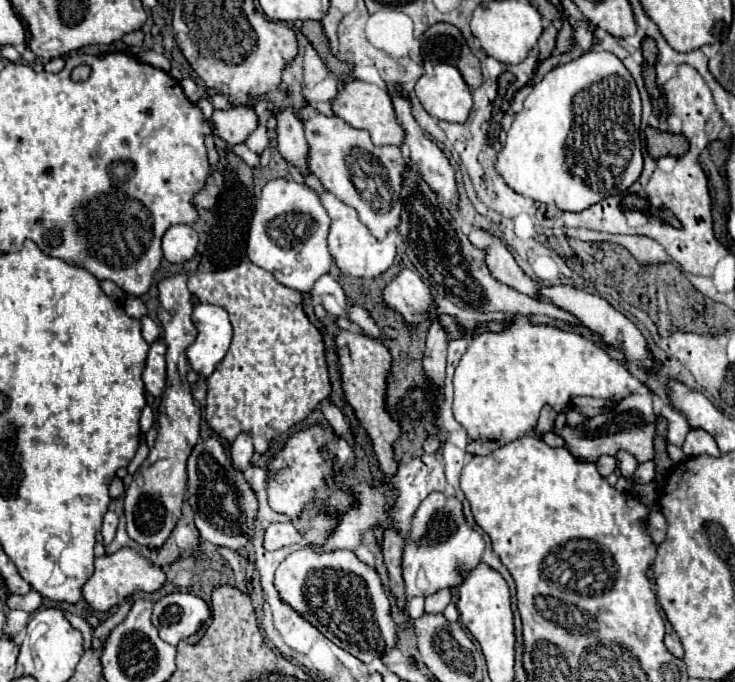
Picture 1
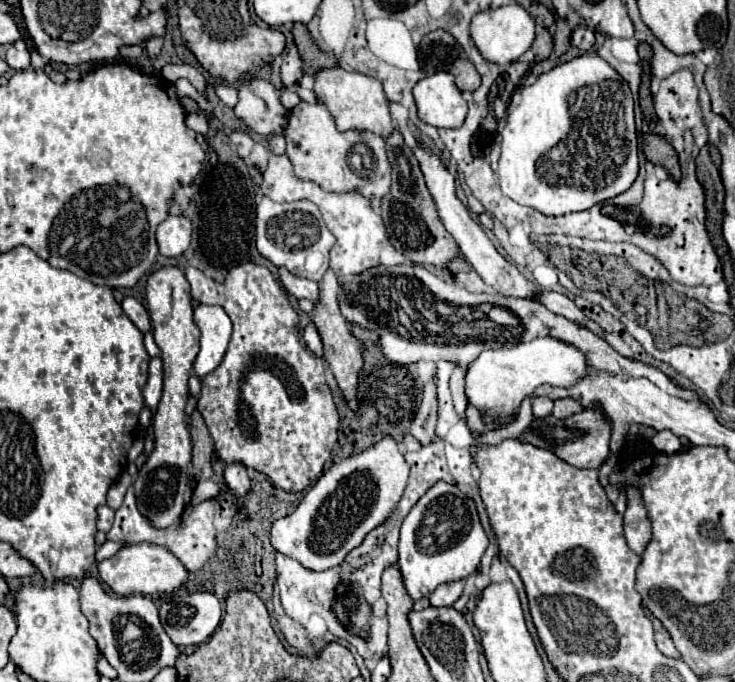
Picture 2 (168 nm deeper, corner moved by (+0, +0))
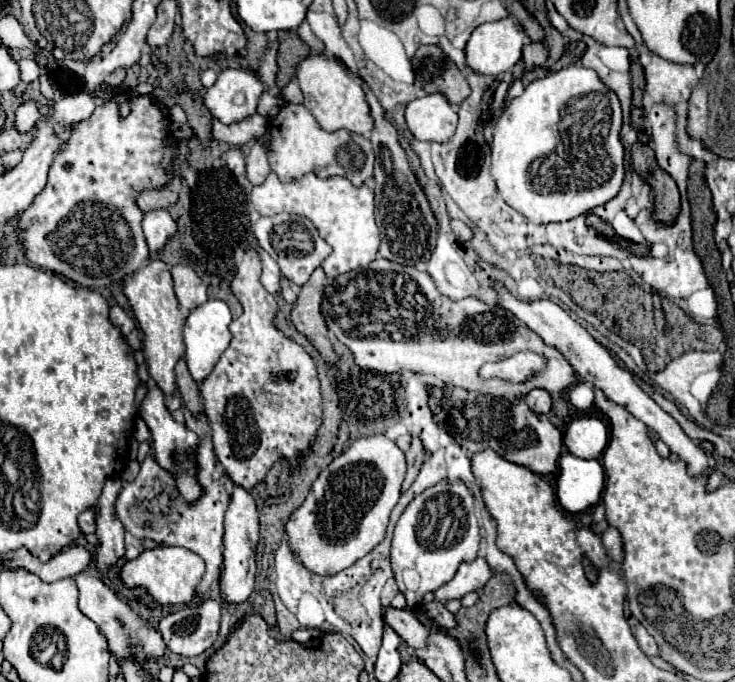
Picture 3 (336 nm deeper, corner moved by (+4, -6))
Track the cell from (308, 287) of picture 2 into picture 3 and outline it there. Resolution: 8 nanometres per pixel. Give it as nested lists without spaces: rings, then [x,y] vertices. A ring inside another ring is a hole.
[[[258,248],[258,254],[262,256],[262,276],[260,276],[260,282],[262,286],[270,292],[270,294],[280,294],[280,280],[282,280],[282,274],[280,274],[280,268],[278,264],[262,250]]]

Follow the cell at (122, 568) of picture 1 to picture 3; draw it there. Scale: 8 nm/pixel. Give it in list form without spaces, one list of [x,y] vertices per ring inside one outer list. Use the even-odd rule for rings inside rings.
[[[158,546],[142,550],[134,560],[120,568],[120,580],[126,588],[144,588],[160,604],[188,604],[194,598],[194,588],[204,574],[204,560],[186,548]]]

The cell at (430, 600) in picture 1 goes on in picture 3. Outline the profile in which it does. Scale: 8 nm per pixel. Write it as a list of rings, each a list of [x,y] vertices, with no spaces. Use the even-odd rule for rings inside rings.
[[[480,556],[474,562],[462,564],[454,576],[454,580],[450,580],[448,584],[444,584],[442,588],[438,588],[438,592],[434,592],[434,598],[442,604],[446,604],[452,598],[464,598],[468,592],[476,592],[480,588],[484,588],[484,584],[490,580],[492,572],[486,564],[486,560]]]

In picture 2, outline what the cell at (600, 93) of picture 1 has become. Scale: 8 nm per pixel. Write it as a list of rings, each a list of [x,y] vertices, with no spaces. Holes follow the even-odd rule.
[[[590,52],[584,56],[578,56],[566,64],[558,64],[556,68],[552,68],[550,72],[544,72],[538,76],[538,80],[532,86],[524,86],[522,88],[522,100],[520,104],[508,114],[506,126],[502,128],[500,136],[502,136],[502,152],[500,152],[500,166],[498,166],[498,178],[500,178],[500,188],[502,192],[512,198],[514,202],[534,208],[546,216],[564,216],[570,212],[582,212],[588,210],[604,200],[610,200],[622,192],[626,192],[632,182],[638,176],[638,146],[636,146],[636,126],[634,126],[634,100],[630,94],[630,88],[626,86],[626,80],[602,58],[598,58],[598,54]]]

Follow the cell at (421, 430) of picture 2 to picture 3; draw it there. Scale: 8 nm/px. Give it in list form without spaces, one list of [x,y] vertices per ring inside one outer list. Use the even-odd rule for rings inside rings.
[[[412,436],[412,446],[410,446],[410,450],[406,452],[408,472],[406,472],[406,480],[404,480],[404,484],[402,484],[402,490],[408,490],[410,484],[416,480],[422,462],[424,462],[424,446],[422,446],[422,440],[418,440],[418,436]]]

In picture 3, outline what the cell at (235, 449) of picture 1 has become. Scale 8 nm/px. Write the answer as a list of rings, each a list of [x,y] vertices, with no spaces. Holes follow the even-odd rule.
[[[234,486],[224,522],[224,572],[222,572],[222,592],[230,604],[244,602],[254,590],[256,542],[258,542],[256,502],[248,490],[244,490],[242,486]]]

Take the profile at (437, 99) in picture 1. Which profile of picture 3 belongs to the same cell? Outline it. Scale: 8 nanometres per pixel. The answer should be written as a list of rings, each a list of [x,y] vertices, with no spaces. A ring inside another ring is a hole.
[[[426,94],[408,102],[406,124],[416,140],[448,142],[456,132],[458,114],[444,94]]]

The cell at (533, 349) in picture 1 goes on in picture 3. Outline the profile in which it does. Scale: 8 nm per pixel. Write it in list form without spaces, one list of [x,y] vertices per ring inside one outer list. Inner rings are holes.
[[[518,352],[510,358],[484,364],[478,374],[482,378],[498,378],[514,384],[522,384],[532,376],[538,376],[546,370],[546,358],[536,352]]]

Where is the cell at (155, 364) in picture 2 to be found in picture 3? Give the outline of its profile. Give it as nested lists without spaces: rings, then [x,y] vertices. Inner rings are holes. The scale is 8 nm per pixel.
[[[150,386],[146,392],[146,398],[140,404],[140,418],[146,422],[146,426],[152,432],[152,440],[154,440],[154,458],[160,462],[162,468],[170,470],[176,480],[178,480],[178,490],[182,494],[182,498],[186,502],[194,502],[200,494],[202,488],[198,486],[198,482],[194,480],[196,474],[196,458],[194,458],[194,448],[198,444],[198,436],[188,430],[184,424],[178,424],[172,414],[168,412],[166,404],[164,404],[164,394],[158,386]]]

